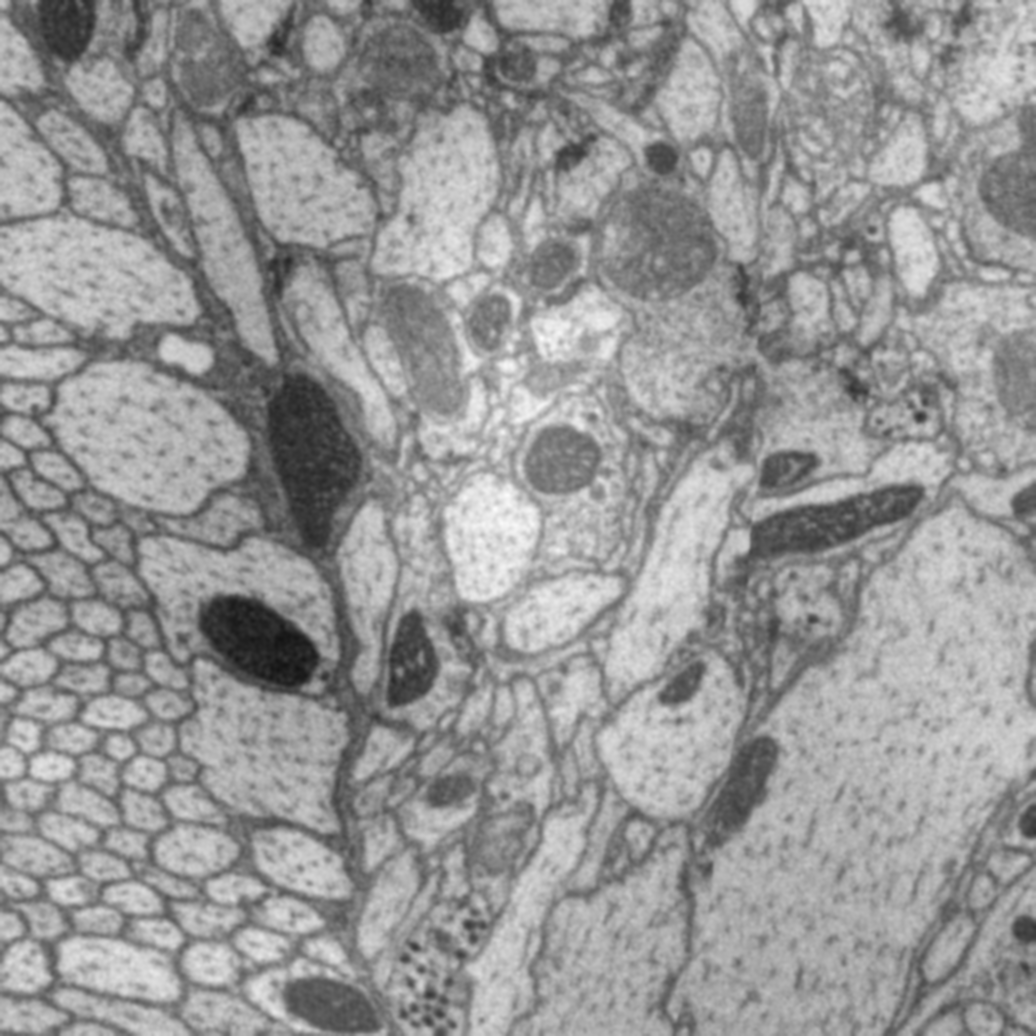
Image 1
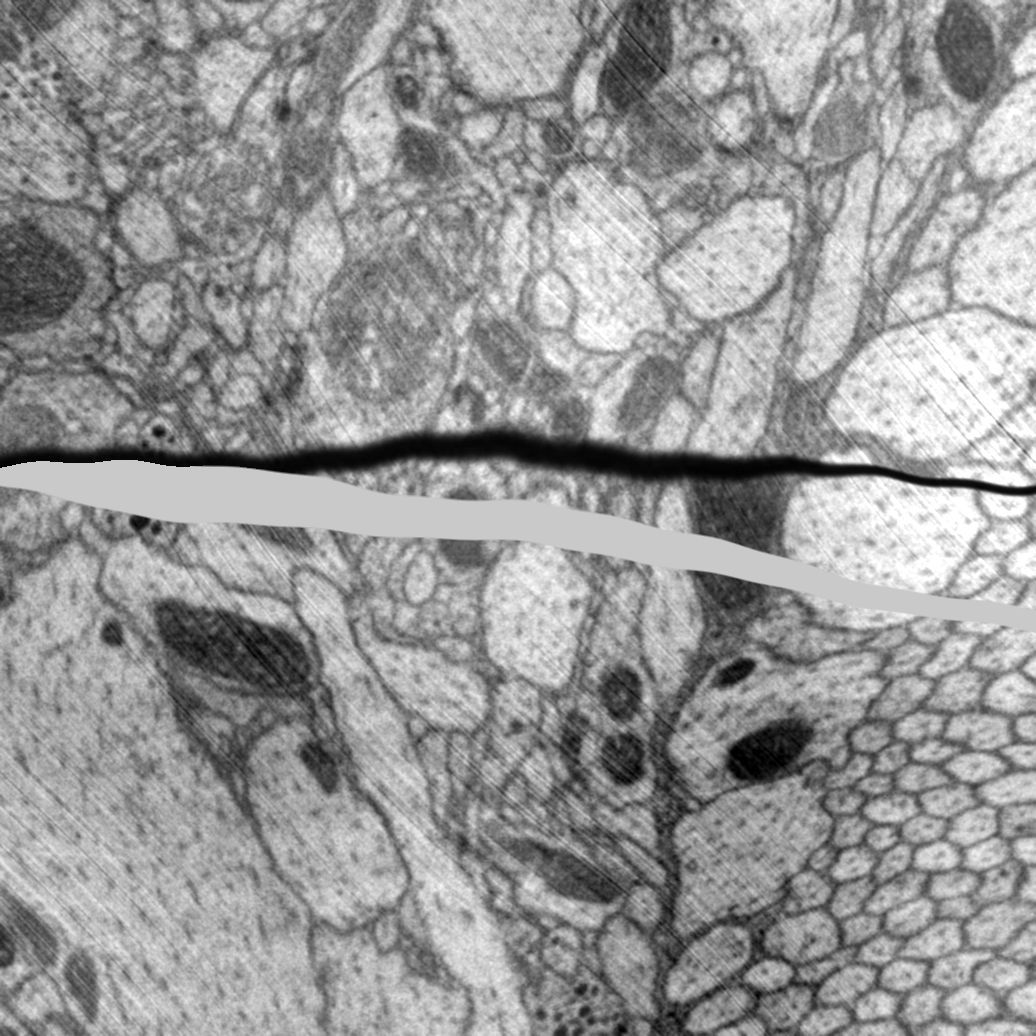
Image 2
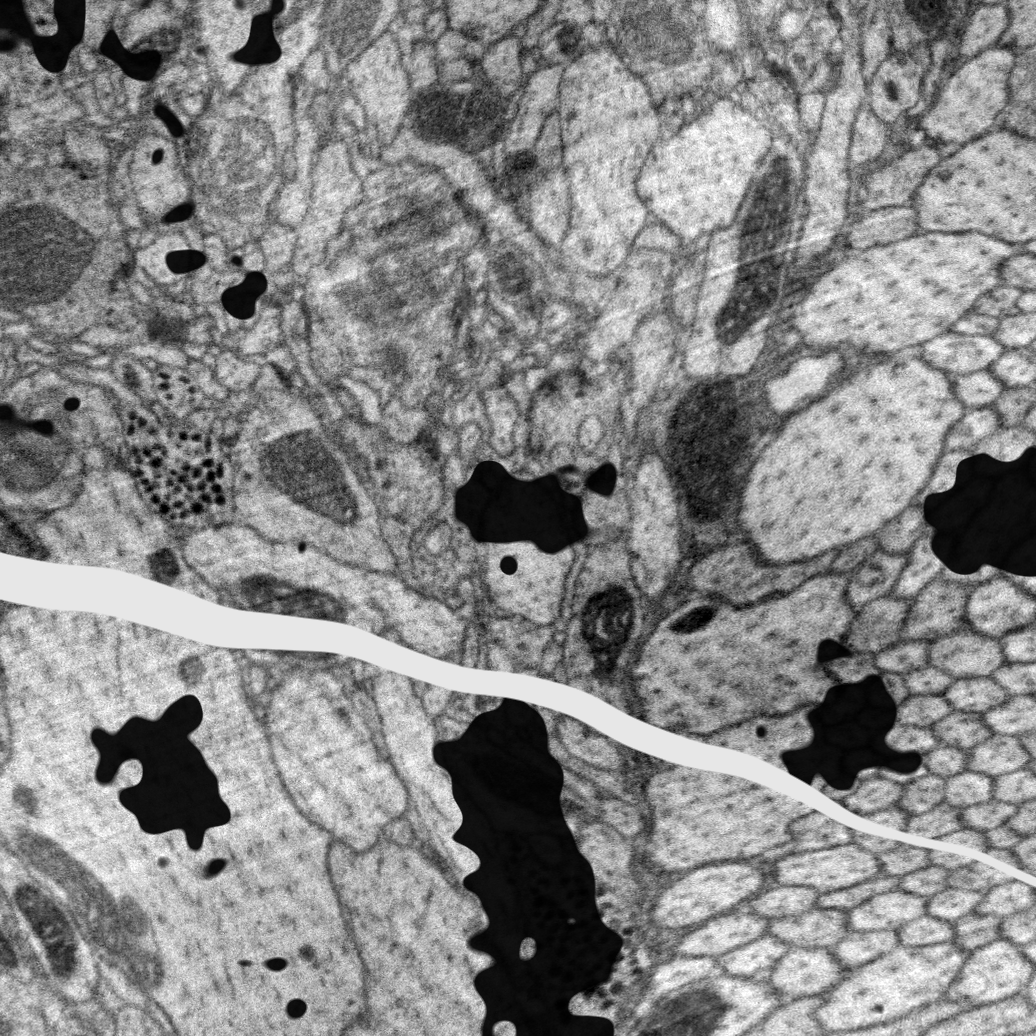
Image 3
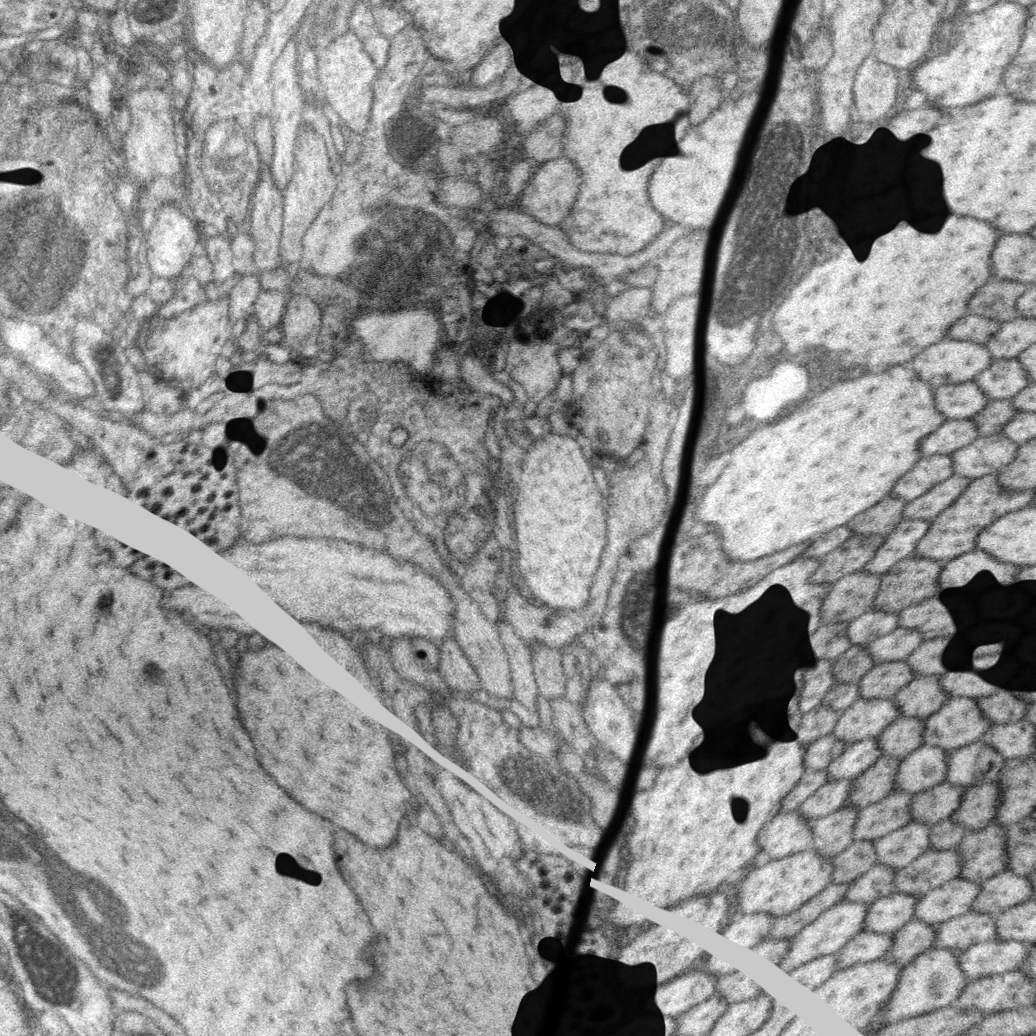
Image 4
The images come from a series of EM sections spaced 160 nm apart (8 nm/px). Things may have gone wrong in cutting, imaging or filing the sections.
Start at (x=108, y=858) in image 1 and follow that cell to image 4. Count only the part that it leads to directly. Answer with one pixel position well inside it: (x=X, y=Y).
(x=878, y=882)

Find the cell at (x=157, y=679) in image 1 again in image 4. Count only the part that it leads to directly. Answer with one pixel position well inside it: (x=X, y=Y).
(x=818, y=681)

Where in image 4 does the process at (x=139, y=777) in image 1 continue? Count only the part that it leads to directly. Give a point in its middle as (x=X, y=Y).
(x=828, y=798)

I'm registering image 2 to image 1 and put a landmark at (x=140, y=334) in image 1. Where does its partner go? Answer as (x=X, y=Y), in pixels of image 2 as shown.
(x=911, y=441)

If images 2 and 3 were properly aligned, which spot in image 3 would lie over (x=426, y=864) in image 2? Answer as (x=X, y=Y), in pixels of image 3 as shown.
(x=436, y=794)

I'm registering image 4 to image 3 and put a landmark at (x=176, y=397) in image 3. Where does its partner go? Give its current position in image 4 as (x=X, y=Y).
(x=171, y=414)

